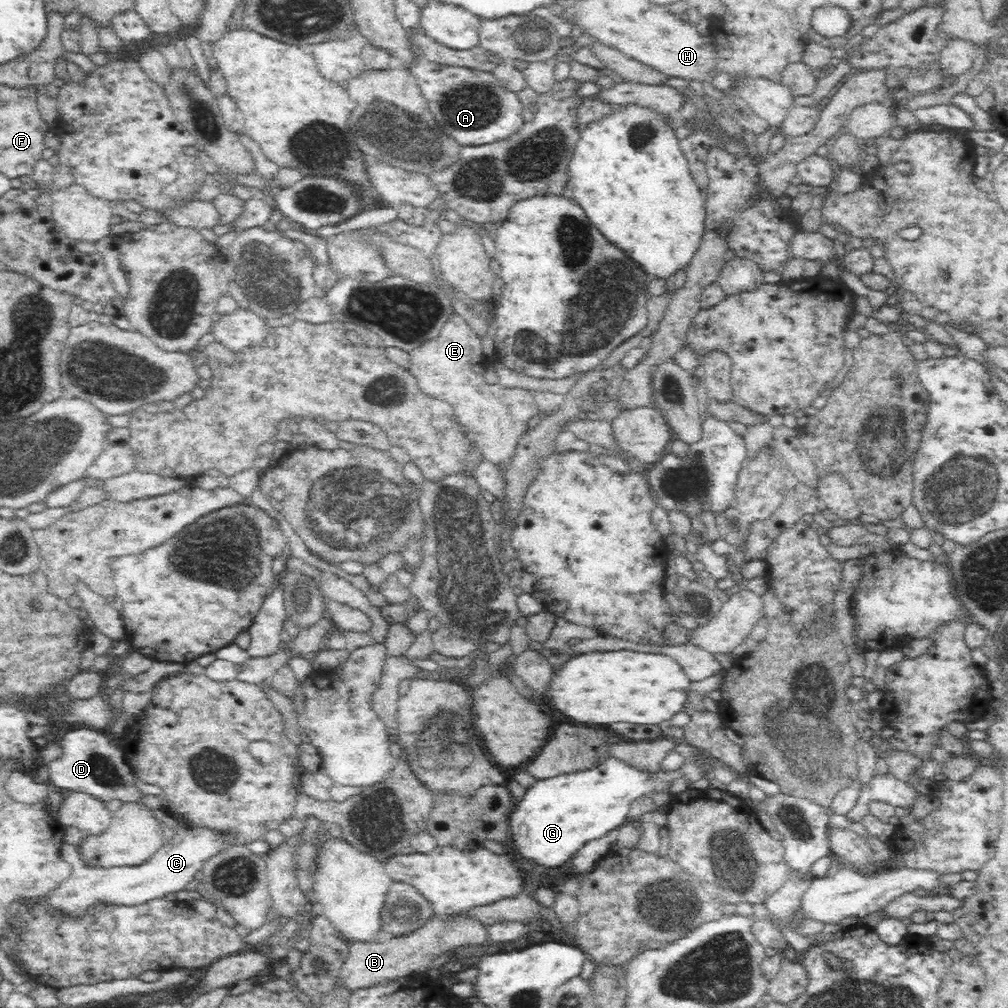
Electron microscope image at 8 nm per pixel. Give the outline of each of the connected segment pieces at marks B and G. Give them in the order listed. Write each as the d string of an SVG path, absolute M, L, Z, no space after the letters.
M463 915L443 919L432 916L422 928L406 936L373 942L350 942L349 955L339 968L336 987L353 994L355 991L372 989L383 983L396 983L398 978L421 974L430 968L431 962L448 950L462 945L482 944L486 940L486 926Z
M612 756L590 772L572 774L574 776L537 780L520 798L520 804L516 802L509 812L507 824L516 850L522 858L538 866L562 866L586 842L602 838L606 832L626 823L632 802L643 796L668 792L672 780L679 777L674 770L660 769L656 774L644 774Z

